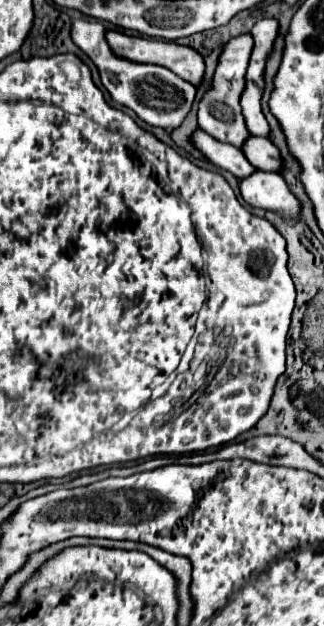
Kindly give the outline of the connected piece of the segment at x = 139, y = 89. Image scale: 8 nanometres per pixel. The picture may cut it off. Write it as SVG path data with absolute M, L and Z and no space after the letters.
M79 18L72 23L72 41L96 63L100 69L100 77L104 87L110 91L112 99L120 105L130 107L142 121L154 127L162 129L176 129L182 125L186 115L192 109L194 97L196 97L196 87L176 73L172 73L166 67L160 65L150 65L150 63L136 63L124 57L118 57L108 41L106 41L106 29L101 21L96 19Z

